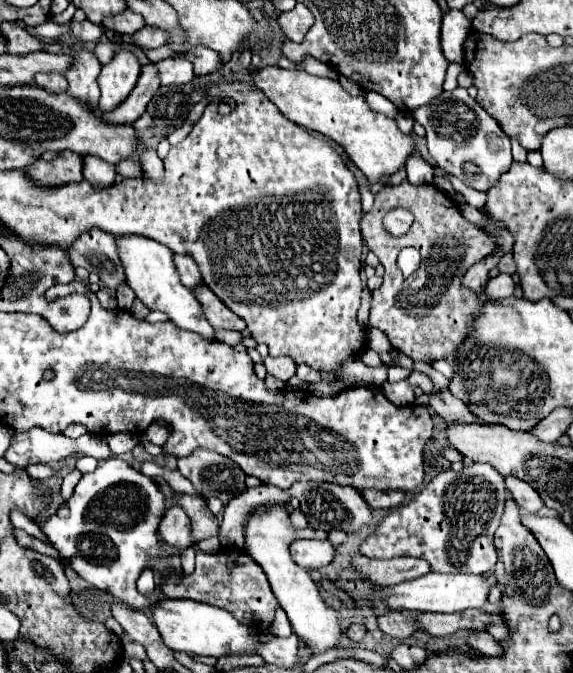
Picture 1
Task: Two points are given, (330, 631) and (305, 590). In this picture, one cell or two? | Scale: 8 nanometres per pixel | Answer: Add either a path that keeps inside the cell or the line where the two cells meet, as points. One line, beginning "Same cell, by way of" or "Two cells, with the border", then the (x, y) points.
Same cell, by way of (316, 611)

